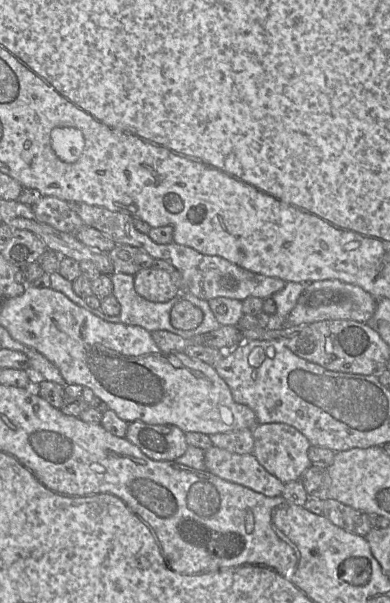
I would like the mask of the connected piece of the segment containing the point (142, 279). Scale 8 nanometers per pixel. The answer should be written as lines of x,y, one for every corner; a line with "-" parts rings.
156,267
137,272
134,288
140,296
152,302
167,302
184,290
178,287
167,271

